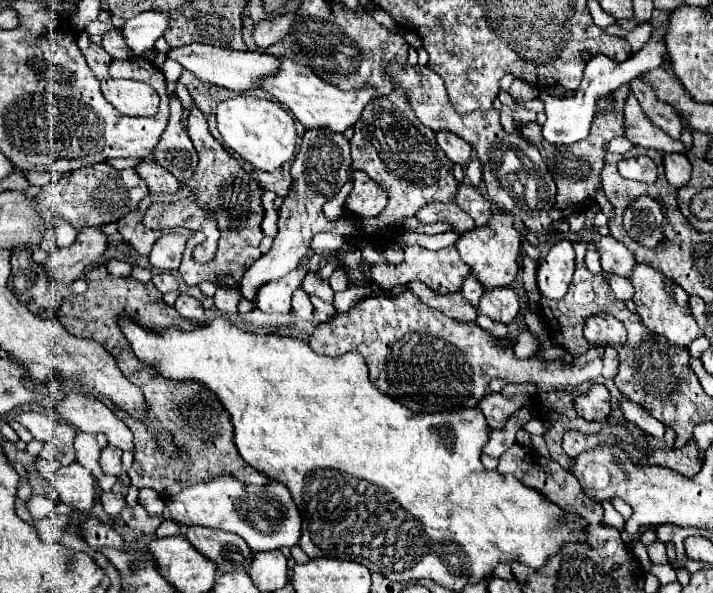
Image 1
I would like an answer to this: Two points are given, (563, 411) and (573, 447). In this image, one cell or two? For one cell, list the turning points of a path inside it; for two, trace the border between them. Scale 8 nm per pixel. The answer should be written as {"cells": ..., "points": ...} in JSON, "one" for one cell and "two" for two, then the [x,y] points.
{"cells":"two","points":[[574,460],[563,449],[563,437],[571,431],[589,435],[599,433]]}

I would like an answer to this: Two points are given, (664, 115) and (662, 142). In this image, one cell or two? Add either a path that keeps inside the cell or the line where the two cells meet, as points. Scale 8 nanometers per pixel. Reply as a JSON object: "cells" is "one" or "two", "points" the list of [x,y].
{"cells":"two","points":[[631,93],[636,97],[647,119],[655,127],[667,133],[669,137],[679,138]]}

